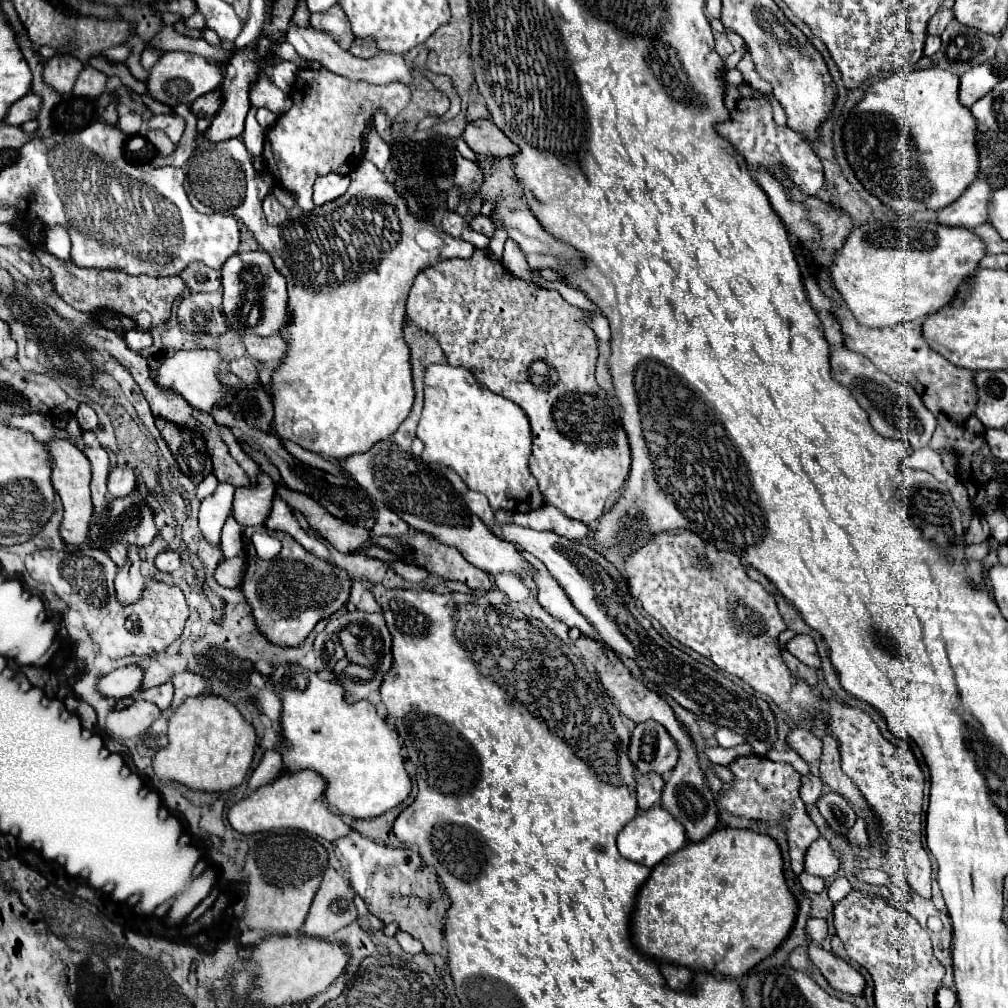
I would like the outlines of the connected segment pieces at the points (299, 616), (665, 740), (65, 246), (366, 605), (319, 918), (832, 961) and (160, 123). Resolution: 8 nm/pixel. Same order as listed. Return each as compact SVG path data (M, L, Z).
M244 529L246 573L242 579L242 591L252 605L252 615L258 629L268 637L268 641L282 647L296 647L310 635L320 619L328 619L348 601L352 581L346 571L338 569L330 561L320 561L320 557L308 553L300 543L288 537L288 533L284 533L282 551L278 557L272 561L262 561L250 543L252 531L256 529Z
M656 721L638 723L632 731L632 743L628 755L640 773L654 771L664 775L674 769L678 761L676 741L668 737L668 731Z
M62 225L50 227L46 231L46 243L48 243L48 251L52 251L54 257L70 259L70 237L66 233L66 227Z
M364 591L364 593L362 593L362 599L356 603L356 607L358 607L360 611L368 611L368 613L372 613L372 611L382 611L382 607L376 603L376 599L374 599L374 595L372 595L370 591Z
M326 869L322 885L314 897L310 913L304 923L304 933L310 937L332 937L338 929L356 921L354 889L350 889L348 879L336 871Z
M814 943L808 945L808 953L812 963L822 971L822 975L828 979L828 983L834 989L850 995L860 995L864 991L866 981L862 973L856 971L852 965L848 965L844 959L824 951L820 945L814 945Z
M170 113L170 115L154 115L148 121L148 127L152 127L152 129L164 129L168 133L168 137L172 139L172 143L178 145L180 137L182 137L182 129L186 127L186 121L180 115L176 115L176 113Z

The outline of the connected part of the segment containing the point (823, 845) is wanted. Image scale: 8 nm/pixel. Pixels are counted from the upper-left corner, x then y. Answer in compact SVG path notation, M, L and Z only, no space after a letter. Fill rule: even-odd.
M820 837L816 843L810 845L810 849L806 853L806 865L804 867L806 867L806 871L810 875L818 875L822 879L830 879L830 877L838 875L840 861L832 853L832 847L828 845L828 841Z

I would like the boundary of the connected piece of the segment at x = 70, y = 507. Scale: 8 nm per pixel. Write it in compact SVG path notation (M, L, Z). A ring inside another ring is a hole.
M52 441L48 445L52 455L52 485L58 491L64 505L64 519L60 525L60 535L68 545L80 545L88 541L88 529L92 523L92 501L90 501L90 461L88 457L70 441Z

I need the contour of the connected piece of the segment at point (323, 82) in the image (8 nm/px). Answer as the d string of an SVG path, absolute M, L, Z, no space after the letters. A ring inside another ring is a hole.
M302 69L296 77L292 99L294 99L294 105L290 107L290 111L280 115L278 123L272 129L268 129L262 157L266 163L266 171L270 171L276 179L280 179L280 185L296 197L296 207L300 211L310 211L314 207L312 185L316 177L322 177L328 173L344 173L344 175L350 173L350 169L362 159L362 151L364 151L362 131L374 119L374 109L384 107L390 119L396 117L408 105L410 89L404 83L390 83L380 87L380 85L354 83L342 75L330 73L328 69L318 69L318 71Z

